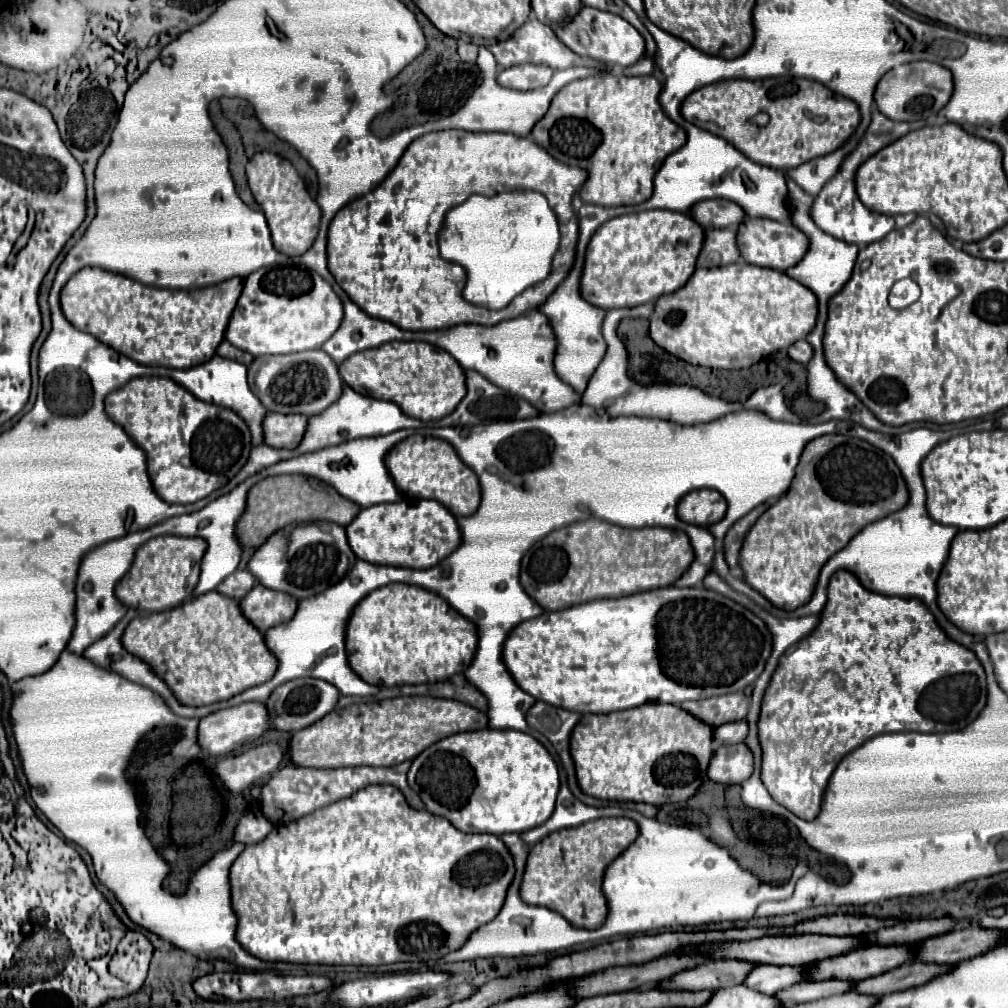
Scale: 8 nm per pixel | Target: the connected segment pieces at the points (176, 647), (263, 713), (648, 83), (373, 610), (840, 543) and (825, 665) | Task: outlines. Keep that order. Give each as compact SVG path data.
M216 591L162 613L138 615L128 623L122 645L130 655L152 667L178 703L190 707L230 699L244 689L268 681L276 673L276 657L264 645L262 633L246 621L238 601Z
M242 703L236 707L214 711L206 715L204 719L200 719L196 735L198 735L198 745L202 747L202 751L218 757L218 755L232 753L236 743L242 745L242 743L256 741L258 737L264 735L266 729L270 729L270 721L268 721L268 711L264 709L264 703Z
M590 75L562 87L550 103L546 115L534 125L532 139L544 147L554 159L566 165L582 167L588 171L588 179L580 189L580 199L584 203L602 207L638 205L652 195L652 179L660 169L662 161L686 141L686 133L676 127L668 117L664 117L658 105L658 95L662 91L660 81L654 75L646 77L626 77L626 75Z
M390 583L366 595L354 609L346 625L346 657L348 665L362 681L378 687L434 683L456 673L464 673L474 659L478 647L476 625L454 611L440 595L416 585Z
M816 437L802 451L788 493L770 505L746 533L740 549L744 581L774 607L794 611L810 601L820 569L834 553L844 549L864 525L902 509L906 501L908 489L892 457L862 439Z
M836 571L830 577L828 583L828 601L820 613L820 623L818 627L804 639L800 639L798 643L794 643L792 647L788 647L784 651L784 655L778 661L778 667L764 691L762 697L762 711L760 711L760 719L758 719L758 741L762 747L762 767L760 767L760 779L764 783L764 787L768 789L770 797L778 803L784 805L788 811L792 811L796 817L804 819L804 821L812 821L816 819L816 815L820 813L820 803L822 803L822 795L824 789L828 785L828 779L832 775L832 771L836 769L836 763L850 753L852 749L860 747L864 741L882 735L882 733L906 733L906 731L922 731L922 733L942 733L946 729L954 729L954 727L966 727L968 723L972 723L980 709L986 705L986 673L982 669L982 665L978 663L976 655L962 647L960 643L948 639L944 635L944 631L936 625L932 613L928 613L928 609L922 605L922 601L916 599L898 599L898 597L884 597L878 593L872 593L868 589L862 587L862 583L854 577L854 573L850 571Z

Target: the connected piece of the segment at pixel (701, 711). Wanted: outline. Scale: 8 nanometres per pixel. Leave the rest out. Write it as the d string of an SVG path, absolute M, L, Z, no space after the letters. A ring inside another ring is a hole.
M740 691L740 693L728 693L724 697L686 701L680 707L692 713L696 719L704 721L706 725L718 727L730 721L744 719L748 713L748 697L744 695L744 691Z

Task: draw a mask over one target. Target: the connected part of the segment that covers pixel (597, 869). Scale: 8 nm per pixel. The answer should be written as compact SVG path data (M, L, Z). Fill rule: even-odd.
M626 817L594 819L584 825L546 835L528 853L520 883L522 901L528 905L548 907L560 913L574 927L598 929L608 915L606 897L602 893L604 869L636 839L636 835L636 823Z

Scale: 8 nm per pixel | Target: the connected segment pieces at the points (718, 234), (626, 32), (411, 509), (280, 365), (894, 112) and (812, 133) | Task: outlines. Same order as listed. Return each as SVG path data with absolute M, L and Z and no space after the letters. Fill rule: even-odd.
M736 227L708 229L704 233L704 245L702 245L702 251L698 255L696 267L711 268L717 266L717 263L718 265L736 263L740 253L738 253L734 235L736 235Z
M582 7L572 21L564 23L562 27L554 29L556 37L566 45L570 51L574 51L580 57L590 57L596 61L602 61L606 65L634 65L644 55L644 39L642 35L620 15L600 11L594 7Z
M396 501L362 509L346 527L348 545L362 561L376 565L394 565L426 569L448 557L460 545L456 519L438 501Z
M322 349L258 357L248 367L248 375L254 375L254 393L260 403L268 411L276 413L300 413L310 417L322 413L342 393L342 379L338 375L338 367Z
M914 61L890 69L878 81L874 101L878 105L878 111L892 121L924 121L936 117L938 111L948 103L952 87L952 73L946 67L930 61Z
M774 77L774 79L762 79L762 81L730 79L730 81L712 83L712 85L692 91L682 101L680 115L692 125L706 129L718 137L724 137L728 143L732 143L752 161L772 167L772 169L780 169L780 171L788 171L796 165L802 165L804 161L810 161L812 157L832 153L834 149L844 145L844 141L854 133L860 121L860 111L854 101L830 91L818 81L810 81L802 77ZM760 111L770 117L768 125L764 127L752 123L752 117L758 115Z

